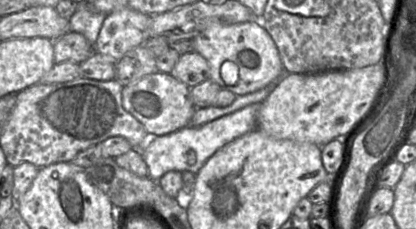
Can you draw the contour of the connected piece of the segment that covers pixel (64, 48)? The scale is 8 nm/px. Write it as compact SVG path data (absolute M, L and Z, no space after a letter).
M69 31L54 41L54 62L82 63L94 53L94 46L80 33Z

